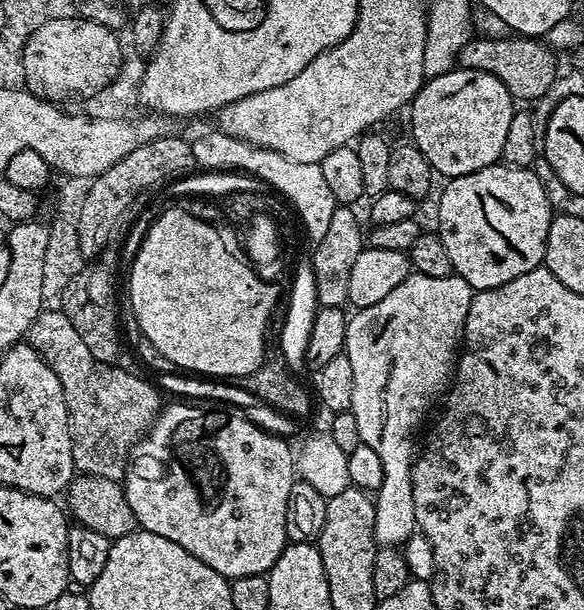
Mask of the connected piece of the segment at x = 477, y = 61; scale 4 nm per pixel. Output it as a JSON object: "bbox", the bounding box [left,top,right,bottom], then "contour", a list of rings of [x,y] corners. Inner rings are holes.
{"bbox":[458,36,557,104],"contour":[[[475,36],[465,44],[465,48],[461,48],[458,65],[464,70],[484,70],[497,76],[497,80],[501,80],[501,84],[505,84],[505,88],[509,88],[512,98],[520,103],[531,104],[541,98],[554,84],[557,77],[555,57],[557,57],[556,51],[548,46],[546,41],[539,38]]]}

